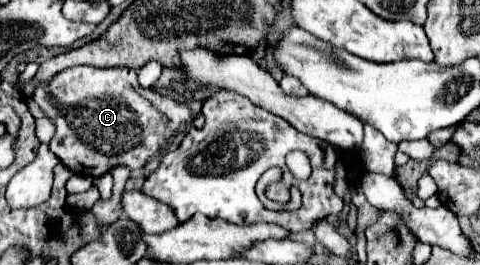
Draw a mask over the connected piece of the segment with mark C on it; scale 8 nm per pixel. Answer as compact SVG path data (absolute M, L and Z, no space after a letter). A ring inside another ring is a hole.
M73 66L55 74L51 82L37 86L33 102L43 110L43 114L55 124L55 136L49 142L51 152L75 174L85 174L85 178L99 178L115 166L127 166L139 170L145 166L147 158L157 154L171 134L191 118L185 104L161 96L151 88L141 88L137 82L137 70L97 70L93 66Z

